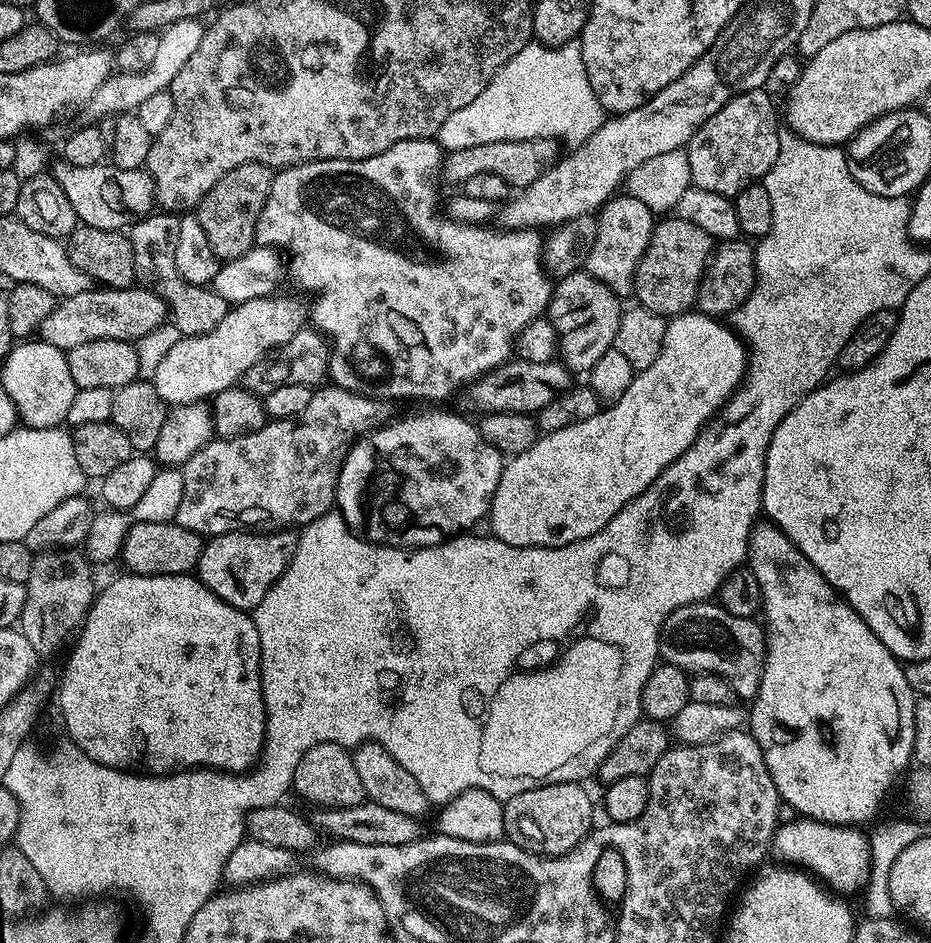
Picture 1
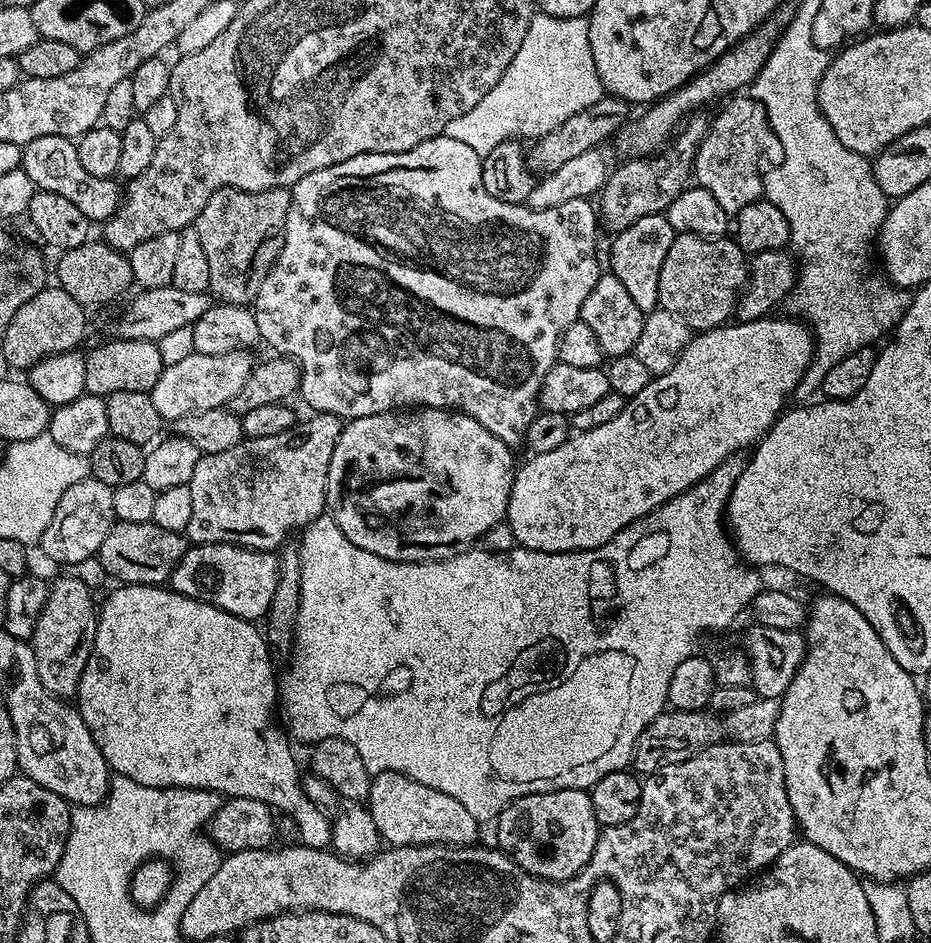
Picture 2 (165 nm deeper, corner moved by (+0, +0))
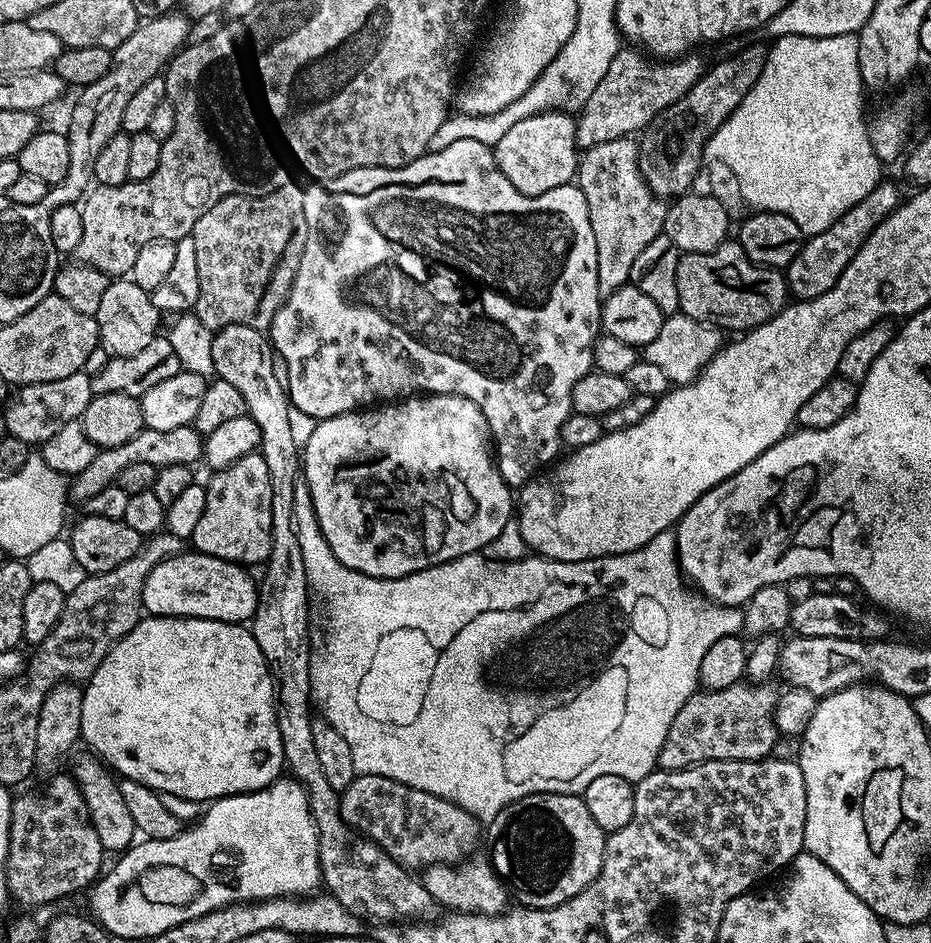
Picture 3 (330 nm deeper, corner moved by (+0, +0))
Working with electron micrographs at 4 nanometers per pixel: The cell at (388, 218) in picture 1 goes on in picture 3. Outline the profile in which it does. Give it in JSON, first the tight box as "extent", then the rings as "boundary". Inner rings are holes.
{"extent":[270,140,602,490],"boundary":[[[463,140],[462,142],[450,142],[450,146],[446,146],[446,150],[427,151],[414,162],[410,162],[401,168],[359,168],[329,180],[317,180],[309,183],[304,188],[302,210],[304,211],[304,231],[307,233],[307,243],[302,250],[302,258],[298,262],[296,277],[290,286],[288,296],[284,299],[284,304],[278,310],[278,314],[274,314],[270,329],[270,343],[279,363],[282,365],[283,375],[286,377],[286,391],[291,407],[302,410],[302,414],[310,414],[310,418],[319,422],[326,418],[341,416],[347,412],[358,412],[379,405],[381,402],[396,402],[401,398],[417,394],[470,398],[470,402],[474,402],[474,406],[478,406],[478,410],[482,410],[482,418],[486,418],[490,440],[494,445],[496,468],[502,474],[502,478],[507,482],[509,488],[519,490],[533,476],[545,471],[561,455],[560,431],[562,430],[562,422],[566,422],[566,418],[571,416],[574,411],[572,391],[585,374],[593,371],[594,346],[597,336],[601,335],[602,332],[600,322],[602,297],[598,286],[598,246],[594,246],[594,229],[590,226],[590,210],[586,210],[586,198],[579,186],[575,183],[563,184],[562,186],[554,186],[554,190],[546,190],[546,194],[527,196],[518,190],[514,190],[514,186],[510,186],[510,178],[506,178],[506,174],[502,174],[502,170],[496,164],[496,153],[489,145],[473,140]]]}

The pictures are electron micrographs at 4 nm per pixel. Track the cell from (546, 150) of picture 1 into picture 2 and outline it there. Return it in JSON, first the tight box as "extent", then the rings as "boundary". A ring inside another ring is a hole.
{"extent":[526,94,630,174],"boundary":[[[607,94],[601,96],[598,102],[594,102],[594,106],[586,106],[586,110],[578,110],[578,114],[566,118],[562,126],[550,130],[544,136],[535,137],[533,144],[536,145],[532,149],[529,147],[526,152],[528,167],[536,174],[549,173],[591,148],[599,149],[603,145],[603,140],[611,141],[624,127],[630,116],[628,111],[628,101]]]}

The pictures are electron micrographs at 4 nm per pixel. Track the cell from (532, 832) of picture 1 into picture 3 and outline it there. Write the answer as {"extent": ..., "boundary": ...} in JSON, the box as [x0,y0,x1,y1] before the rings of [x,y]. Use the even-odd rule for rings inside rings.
{"extent":[490,792,606,908],"boundary":[[[539,792],[504,809],[490,821],[490,828],[496,837],[492,840],[492,856],[490,863],[497,876],[514,893],[521,905],[526,908],[553,908],[570,898],[574,898],[582,890],[595,884],[602,870],[604,861],[604,842],[606,834],[594,822],[590,810],[586,810],[586,802],[580,794],[562,794],[561,792]]]}

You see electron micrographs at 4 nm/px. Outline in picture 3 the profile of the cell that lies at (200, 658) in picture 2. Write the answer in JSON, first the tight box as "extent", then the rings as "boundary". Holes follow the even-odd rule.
{"extent":[80,615,285,802],"boundary":[[[145,615],[134,626],[134,630],[130,630],[130,634],[116,641],[113,648],[106,654],[106,658],[102,658],[98,670],[94,670],[92,677],[83,685],[83,689],[82,726],[80,727],[83,743],[88,743],[87,747],[109,769],[120,771],[119,775],[123,779],[138,782],[165,797],[176,796],[177,801],[211,802],[220,800],[223,796],[241,796],[244,792],[257,792],[270,786],[275,780],[281,779],[285,771],[282,734],[278,734],[276,717],[276,687],[272,685],[272,675],[258,642],[244,624],[227,624],[217,620],[185,616]]]}

